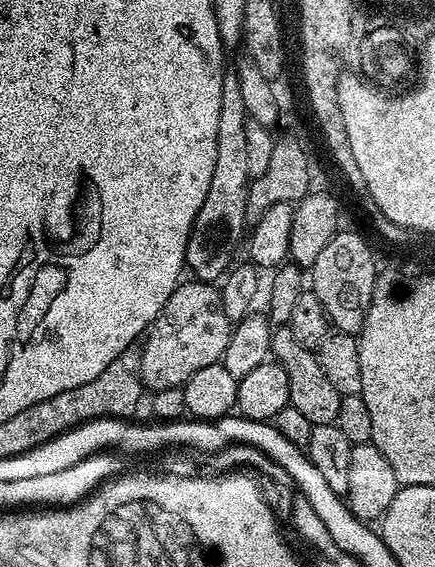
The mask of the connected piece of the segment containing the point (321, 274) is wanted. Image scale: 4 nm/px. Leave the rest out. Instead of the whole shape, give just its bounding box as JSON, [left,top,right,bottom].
[308,231,380,335]

